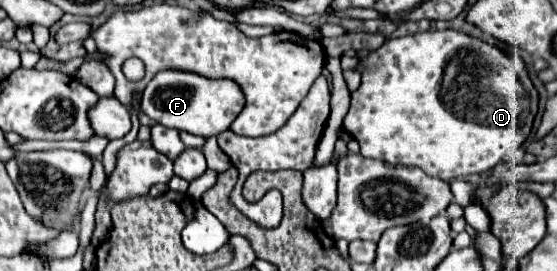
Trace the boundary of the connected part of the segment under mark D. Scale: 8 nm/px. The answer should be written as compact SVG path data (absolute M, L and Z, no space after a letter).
M425 31L389 39L363 59L357 69L363 79L361 87L351 93L351 109L343 119L343 129L359 141L365 157L419 167L429 177L451 181L453 177L493 169L509 151L523 145L537 115L537 91L531 89L533 83L523 61L461 31Z

